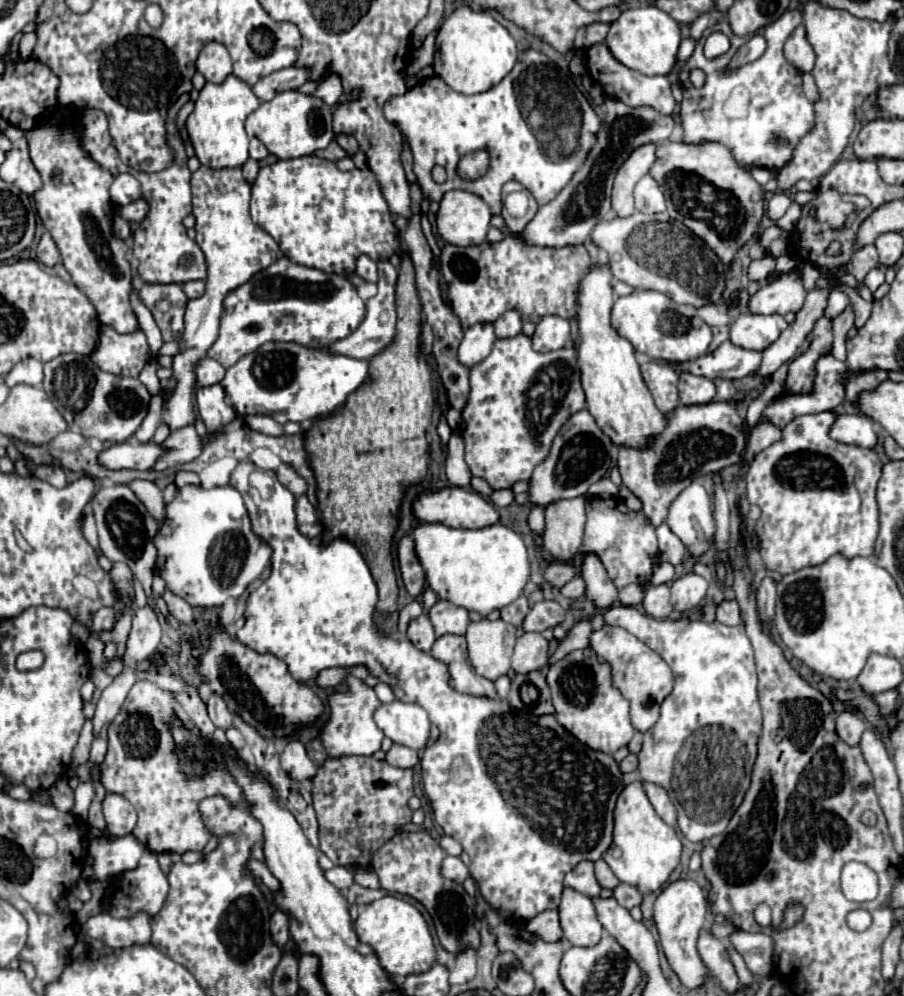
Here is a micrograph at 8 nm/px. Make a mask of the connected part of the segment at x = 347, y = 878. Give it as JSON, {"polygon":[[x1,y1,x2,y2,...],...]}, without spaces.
{"polygon":[[332,867,332,869,328,869,326,873,326,879,338,889,338,891,344,891,344,889,348,889,350,885,352,885,352,875,350,875,350,871,346,869,346,867]]}

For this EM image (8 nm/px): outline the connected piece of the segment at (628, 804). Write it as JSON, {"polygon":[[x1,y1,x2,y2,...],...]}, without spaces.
{"polygon":[[636,781,632,785,626,785,614,809,614,839,610,851,604,855,608,867,620,881,636,887,642,895,650,895,668,881,668,877,680,863,680,857,682,843,676,829,656,815,642,789,642,783]]}

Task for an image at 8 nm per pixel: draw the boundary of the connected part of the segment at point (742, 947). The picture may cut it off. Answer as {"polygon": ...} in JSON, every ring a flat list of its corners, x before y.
{"polygon":[[732,931,728,937,730,945,742,955,746,967,756,977,766,977,772,973,772,939,764,933]]}

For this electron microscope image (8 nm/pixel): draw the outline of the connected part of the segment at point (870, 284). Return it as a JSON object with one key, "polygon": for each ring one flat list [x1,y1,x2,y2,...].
{"polygon":[[880,267,872,269,872,271,866,275,866,279,864,279,864,285,866,285,870,291,876,291,882,283,884,283,884,269,880,269]]}

